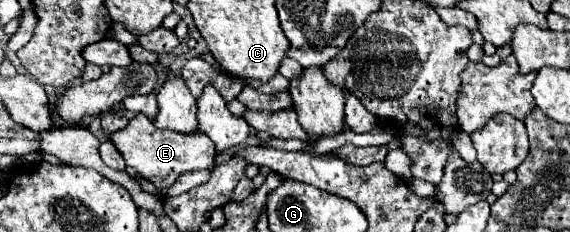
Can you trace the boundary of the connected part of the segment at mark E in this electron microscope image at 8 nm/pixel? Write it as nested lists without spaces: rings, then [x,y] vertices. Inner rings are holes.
[[[136,115],[124,131],[118,131],[108,137],[116,149],[122,153],[128,167],[134,167],[148,181],[152,181],[160,191],[174,185],[176,179],[186,171],[210,169],[216,163],[218,151],[214,151],[214,143],[206,139],[200,131],[194,135],[178,135],[176,131],[158,131],[146,115]]]

